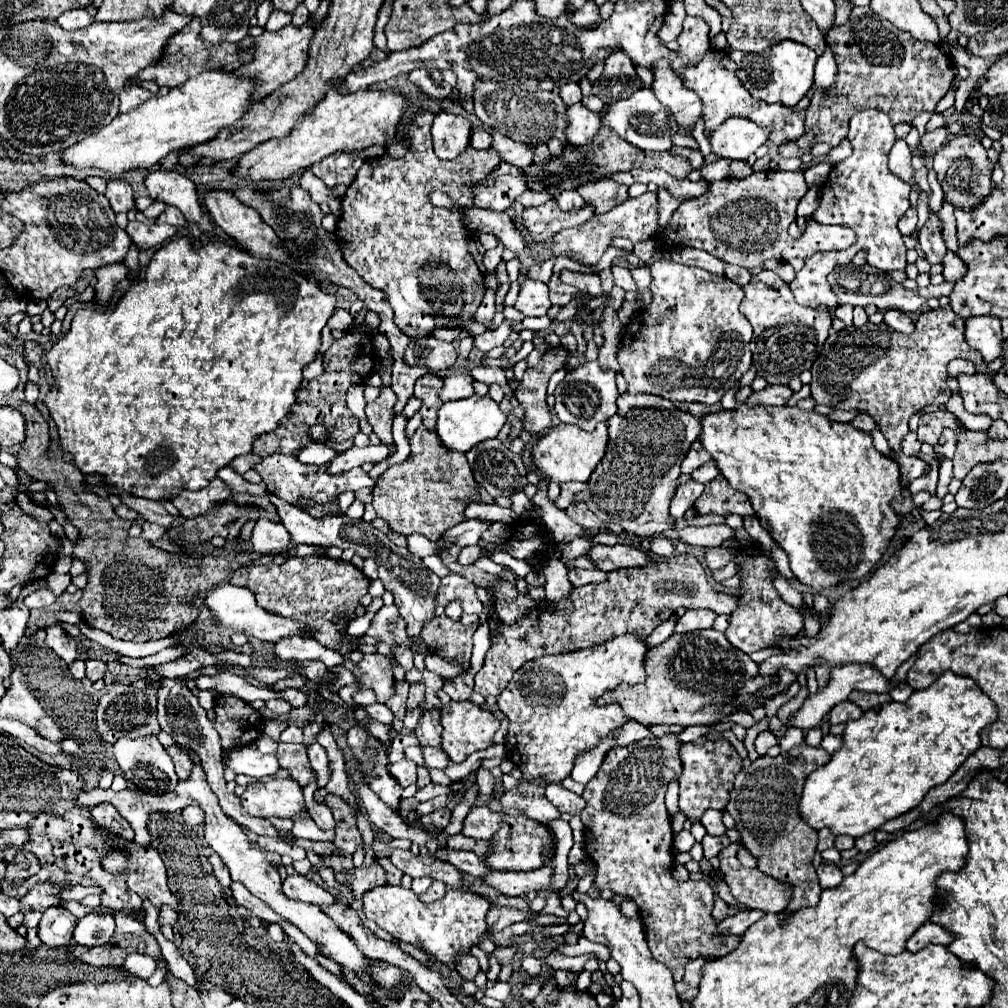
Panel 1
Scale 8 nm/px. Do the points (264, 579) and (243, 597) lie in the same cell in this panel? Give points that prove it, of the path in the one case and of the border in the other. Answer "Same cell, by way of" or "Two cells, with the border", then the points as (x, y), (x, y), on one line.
Two cells, with the border (229, 580), (231, 584), (249, 588), (255, 595), (255, 600), (261, 608), (275, 613), (277, 616), (310, 625), (312, 639)

